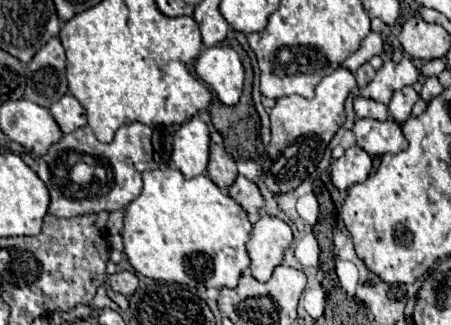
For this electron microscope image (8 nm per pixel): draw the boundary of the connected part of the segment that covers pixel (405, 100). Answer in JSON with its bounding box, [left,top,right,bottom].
[388,87,420,123]

